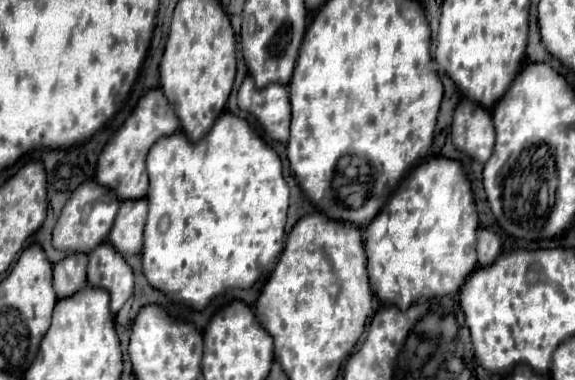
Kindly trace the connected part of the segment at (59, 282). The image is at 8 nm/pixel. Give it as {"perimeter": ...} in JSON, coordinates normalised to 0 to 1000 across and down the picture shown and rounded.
{"perimeter":[[[123,666],[92,697],[92,755],[99,782],[127,776],[151,750],[151,666]]]}

